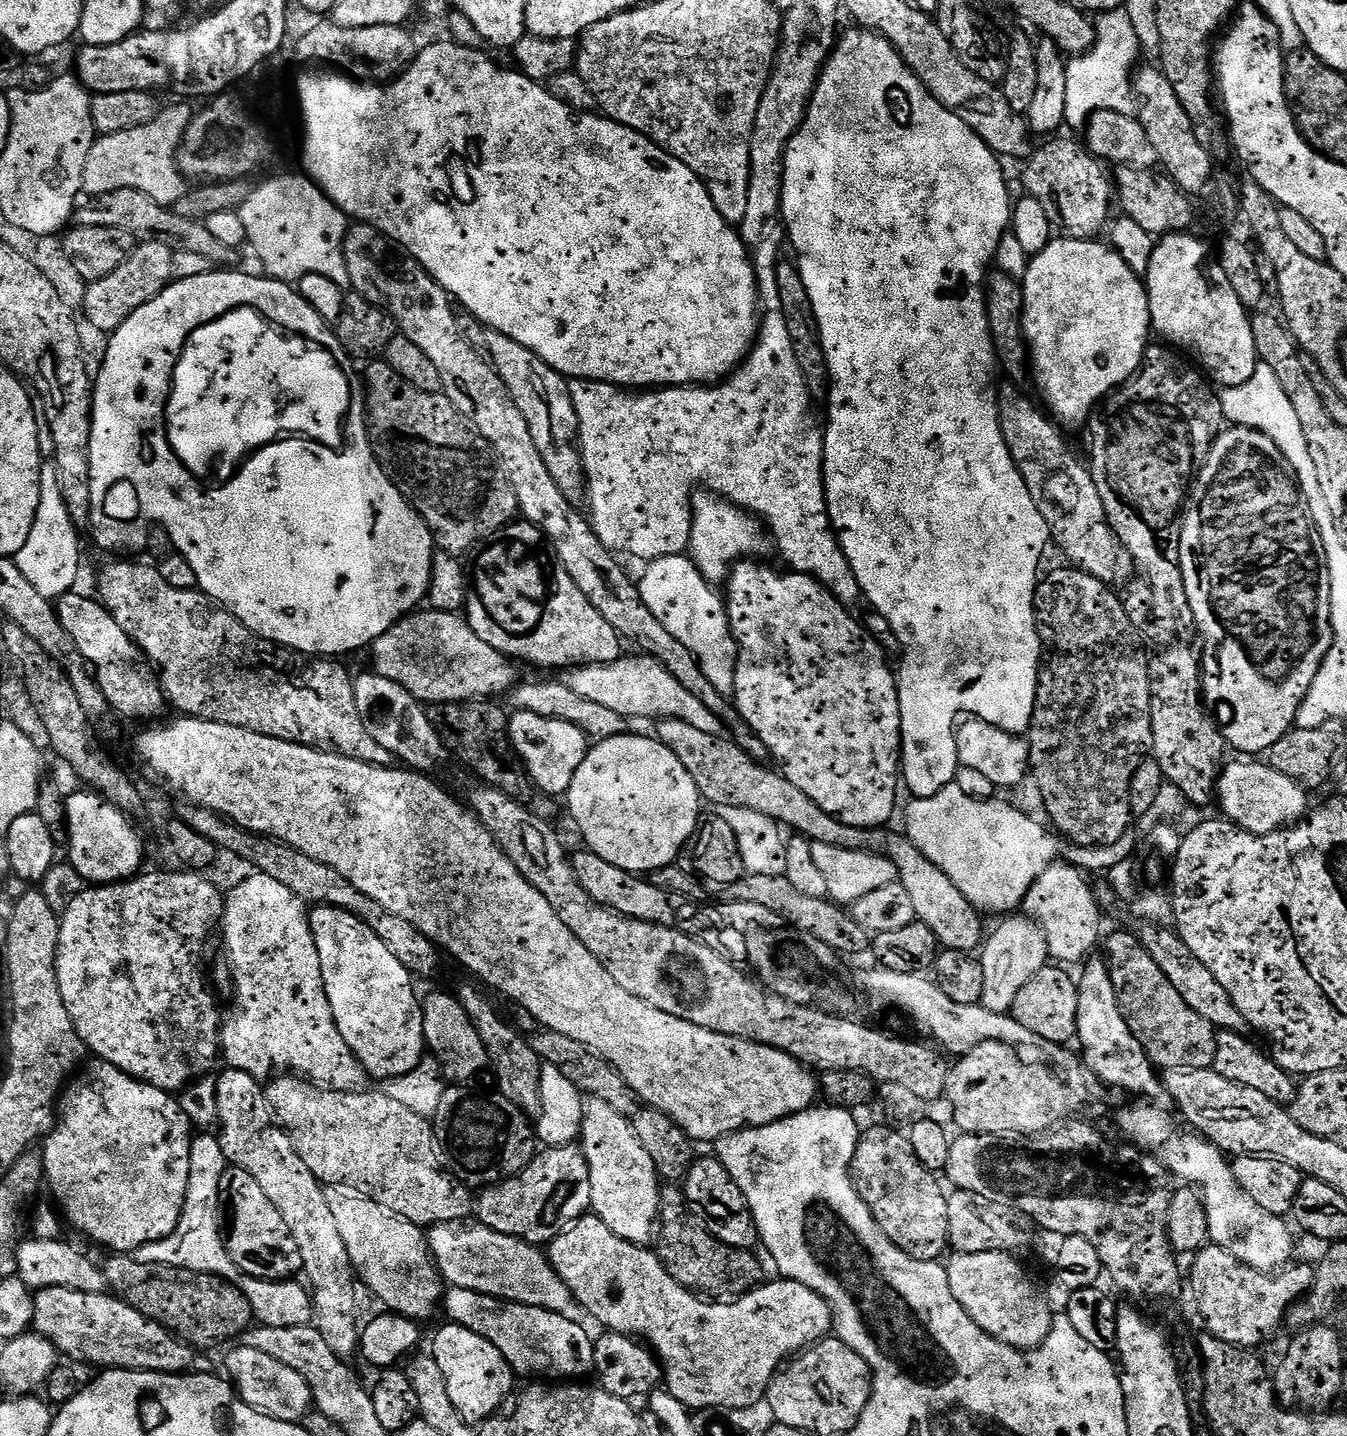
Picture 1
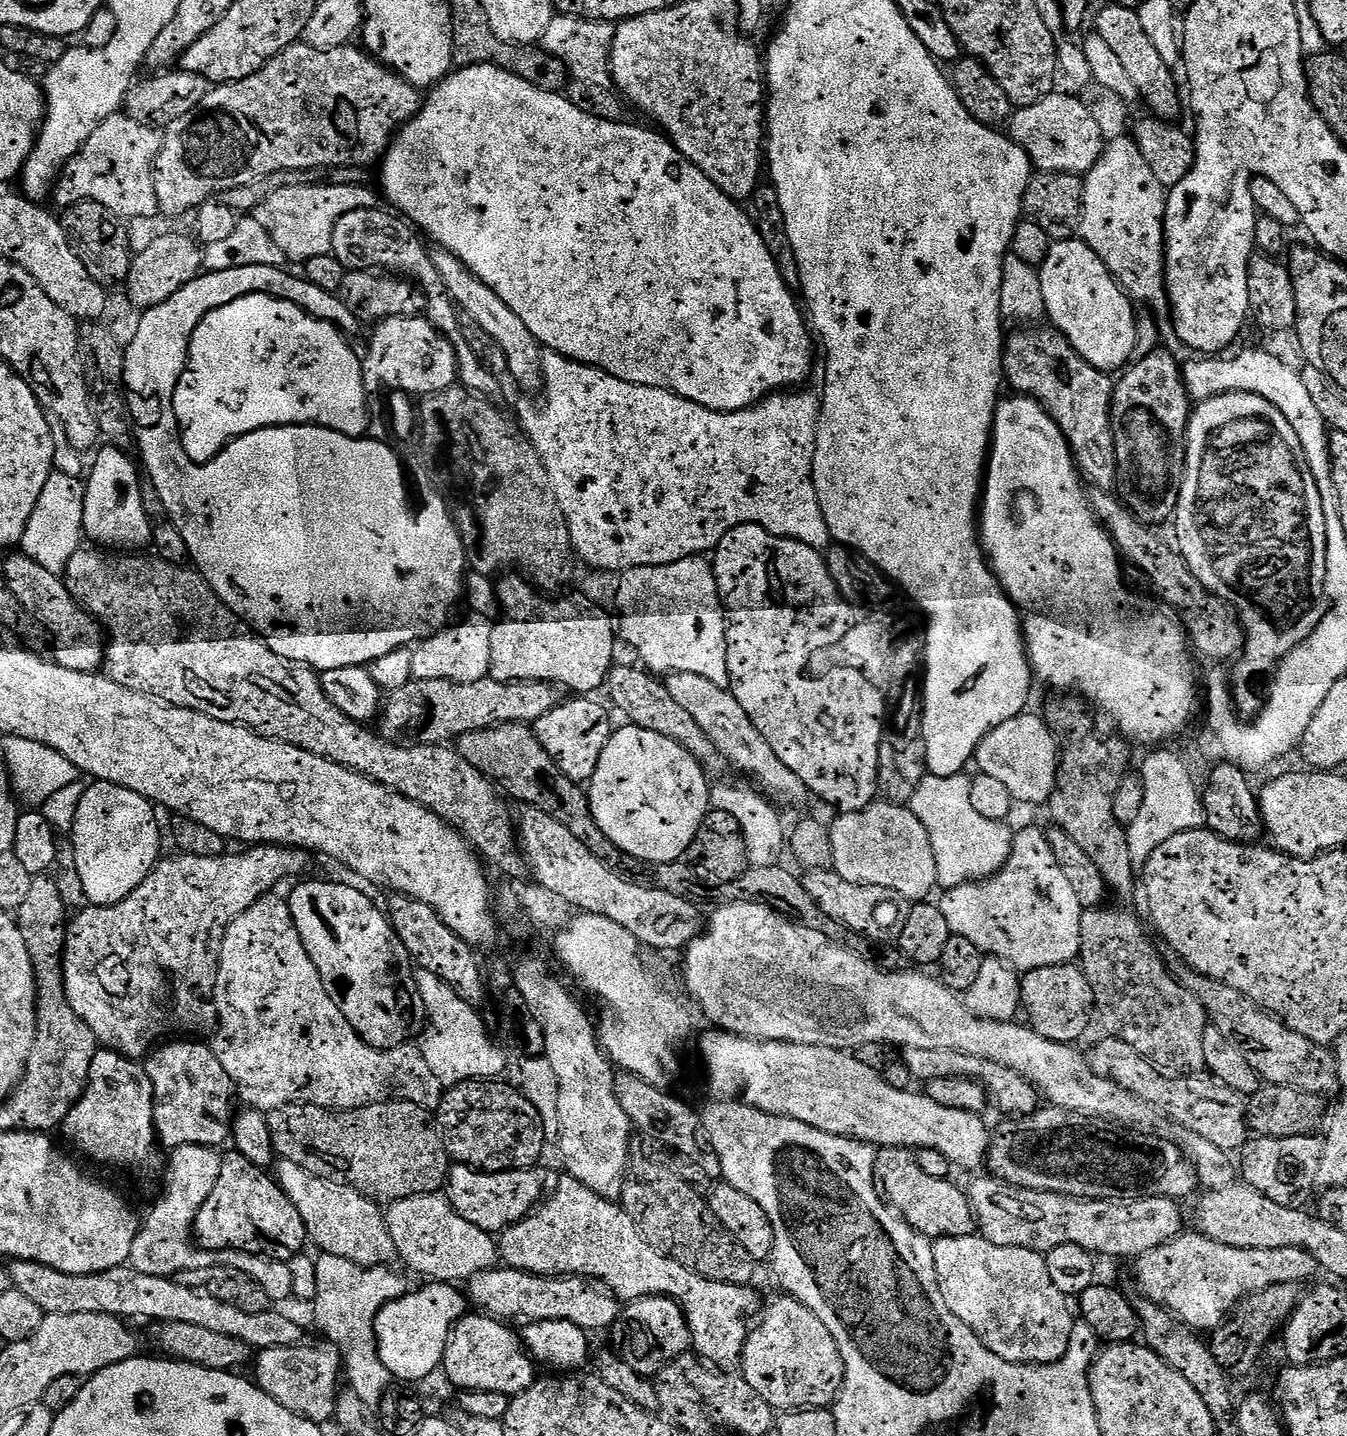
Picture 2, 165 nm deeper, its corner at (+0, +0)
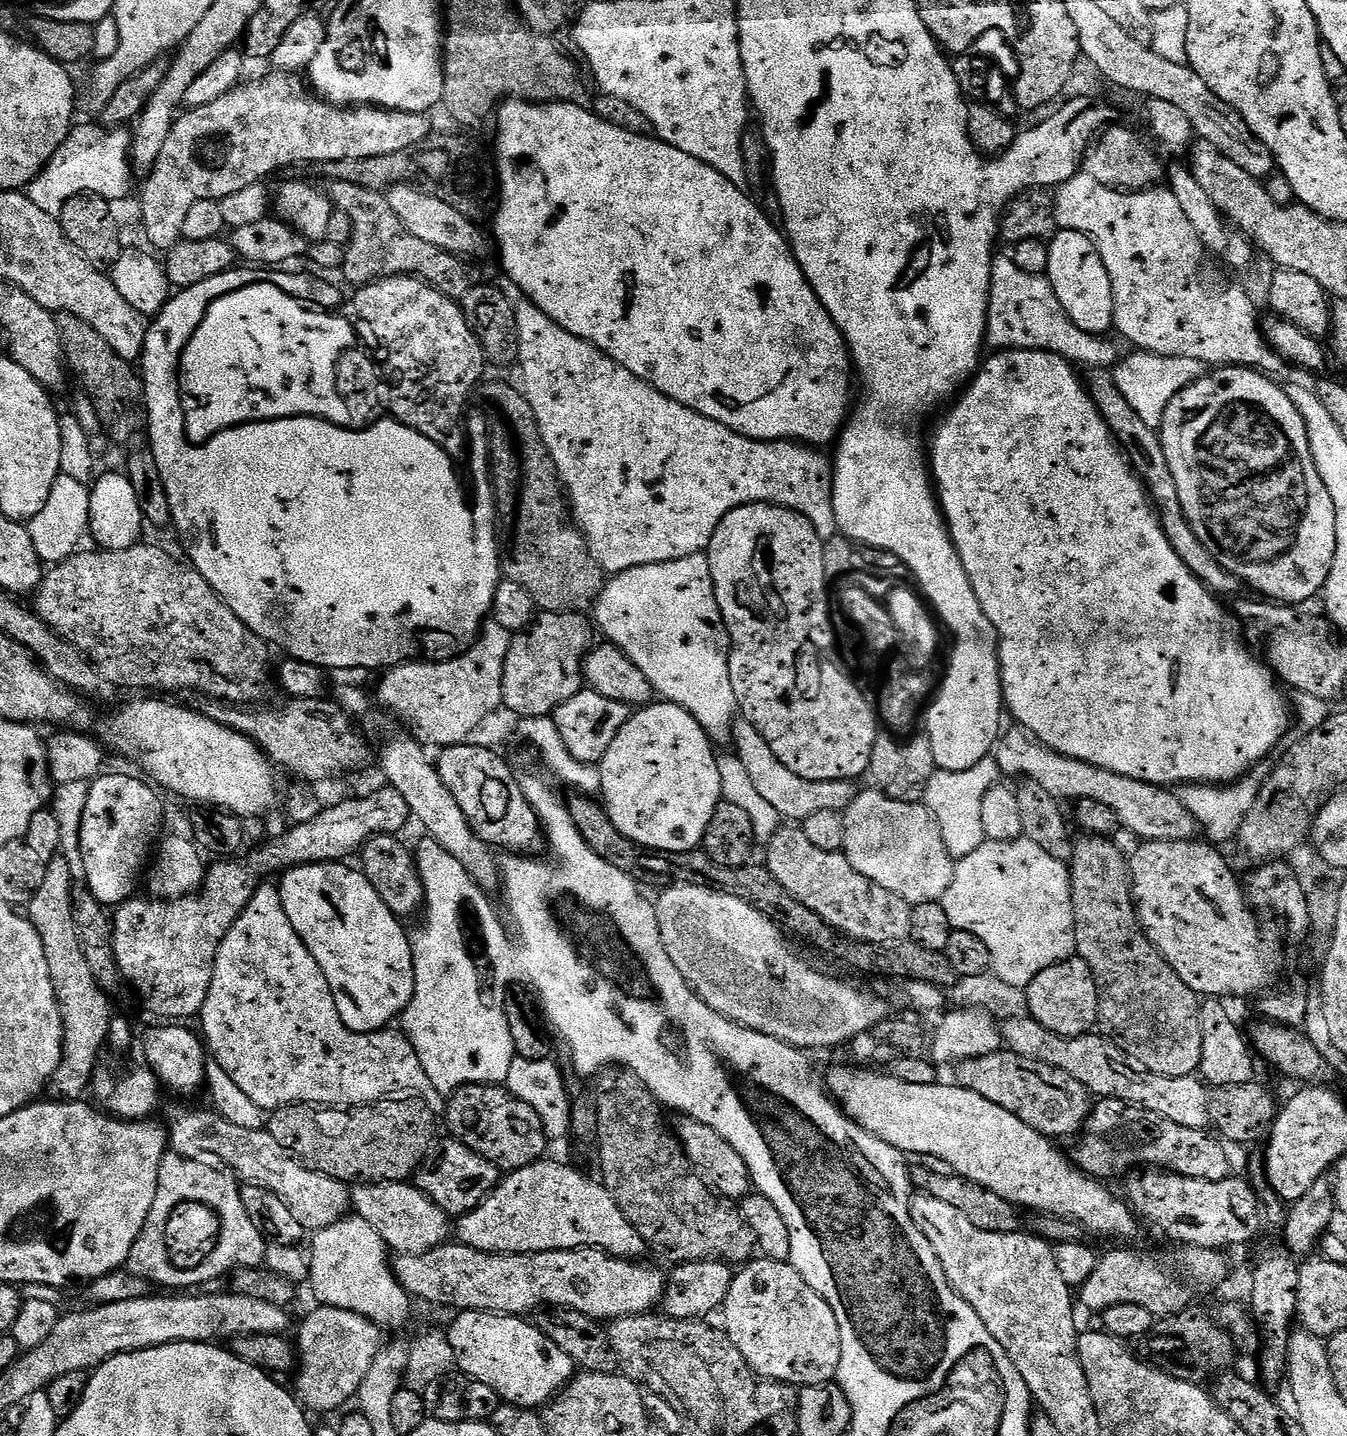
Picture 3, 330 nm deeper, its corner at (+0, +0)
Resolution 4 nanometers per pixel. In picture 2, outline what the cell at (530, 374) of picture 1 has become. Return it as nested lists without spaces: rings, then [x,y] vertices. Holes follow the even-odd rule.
[[[439,246],[433,247],[431,254],[434,266],[444,283],[444,290],[455,302],[457,309],[463,315],[474,318],[474,322],[478,322],[478,326],[482,326],[482,330],[486,330],[486,334],[490,334],[490,338],[494,338],[494,342],[502,346],[502,354],[506,354],[508,363],[507,375],[512,375],[528,391],[525,393],[539,393],[544,387],[542,346],[534,338],[534,334],[526,330],[522,318],[518,318],[518,314],[514,314],[514,310],[510,310],[510,306],[506,306],[506,302],[502,302],[502,298],[498,298],[498,294],[494,294],[494,290],[490,290],[490,286],[486,286],[486,282],[482,282],[482,278],[474,275],[454,254]]]

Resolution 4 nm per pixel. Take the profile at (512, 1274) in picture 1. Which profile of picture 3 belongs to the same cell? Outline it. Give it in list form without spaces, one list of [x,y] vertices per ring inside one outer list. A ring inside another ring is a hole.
[[[360,1182],[351,1189],[351,1194],[355,1215],[365,1219],[381,1235],[393,1253],[422,1254],[449,1239],[448,1213],[430,1202],[430,1198],[426,1198],[426,1194],[422,1194],[411,1183]]]

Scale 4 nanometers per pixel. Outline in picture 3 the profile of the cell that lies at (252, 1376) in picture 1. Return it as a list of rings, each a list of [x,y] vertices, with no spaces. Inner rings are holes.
[[[316,1306],[313,1309],[301,1322],[300,1333],[294,1336],[298,1353],[294,1395],[309,1413],[332,1412],[359,1393],[363,1379],[384,1345],[384,1338],[381,1327],[362,1314],[338,1310],[334,1306]]]

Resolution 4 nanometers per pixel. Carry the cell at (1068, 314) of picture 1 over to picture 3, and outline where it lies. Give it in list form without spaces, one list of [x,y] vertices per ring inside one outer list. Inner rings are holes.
[[[1060,230],[1051,237],[1048,249],[1048,281],[1058,302],[1062,304],[1062,310],[1066,310],[1068,320],[1074,322],[1078,330],[1086,330],[1095,336],[1108,334],[1108,331],[1111,333],[1114,328],[1114,290],[1096,243],[1081,232]]]

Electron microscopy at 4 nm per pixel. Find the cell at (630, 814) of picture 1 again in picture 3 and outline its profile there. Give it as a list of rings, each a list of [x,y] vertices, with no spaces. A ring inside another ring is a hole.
[[[653,702],[633,711],[629,715],[626,726],[622,726],[622,730],[618,730],[618,738],[614,738],[614,742],[610,742],[610,750],[606,750],[606,754],[600,759],[598,765],[600,770],[599,795],[602,797],[602,803],[608,812],[610,822],[614,822],[614,826],[626,838],[630,838],[635,844],[640,844],[644,848],[653,848],[659,852],[690,852],[699,849],[704,843],[706,826],[710,826],[710,818],[714,818],[714,810],[720,805],[722,799],[722,777],[718,774],[717,755],[718,752],[712,739],[708,737],[706,730],[702,730],[702,726],[698,726],[698,718],[694,718],[694,714],[682,710],[682,706],[667,702]]]

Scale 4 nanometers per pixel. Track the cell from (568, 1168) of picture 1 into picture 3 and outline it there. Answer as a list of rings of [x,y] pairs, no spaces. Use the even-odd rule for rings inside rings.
[[[445,1138],[437,1139],[423,1162],[416,1167],[414,1186],[430,1202],[434,1202],[449,1217],[459,1218],[473,1212],[500,1183],[502,1173],[495,1168],[486,1158],[474,1154],[470,1146],[461,1140]]]

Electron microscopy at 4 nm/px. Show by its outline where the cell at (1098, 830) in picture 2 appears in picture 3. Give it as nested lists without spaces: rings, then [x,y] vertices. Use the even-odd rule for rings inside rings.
[[[1081,835],[1072,845],[1070,861],[1076,923],[1075,955],[1090,966],[1090,974],[1094,974],[1094,982],[1098,986],[1098,1028],[1128,1055],[1129,1061],[1135,1062],[1143,1071],[1170,1078],[1191,1076],[1199,1069],[1202,1058],[1202,1030],[1198,1026],[1202,1000],[1194,990],[1190,990],[1190,986],[1186,986],[1186,982],[1182,982],[1182,978],[1178,978],[1174,966],[1166,962],[1140,925],[1132,901],[1129,857],[1126,852],[1124,856],[1116,842],[1106,836]]]

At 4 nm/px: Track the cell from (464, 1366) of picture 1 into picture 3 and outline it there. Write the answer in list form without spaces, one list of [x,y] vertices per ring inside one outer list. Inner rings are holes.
[[[460,1312],[457,1317],[446,1328],[455,1367],[470,1379],[490,1386],[503,1403],[539,1409],[572,1379],[572,1359],[562,1354],[535,1323],[519,1316],[500,1316],[496,1312]]]

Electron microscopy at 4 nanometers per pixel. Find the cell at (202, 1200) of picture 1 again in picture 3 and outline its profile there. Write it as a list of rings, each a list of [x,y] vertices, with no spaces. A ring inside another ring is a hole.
[[[171,1150],[165,1152],[158,1170],[158,1190],[154,1194],[154,1206],[150,1206],[150,1214],[146,1214],[146,1226],[142,1226],[138,1242],[134,1242],[134,1250],[130,1250],[127,1271],[147,1280],[149,1285],[161,1284],[164,1287],[161,1289],[164,1290],[196,1290],[199,1289],[196,1288],[199,1284],[208,1284],[219,1276],[227,1277],[237,1268],[259,1268],[265,1263],[270,1244],[260,1233],[258,1226],[250,1222],[250,1214],[246,1214],[237,1177],[231,1171],[211,1166],[216,1167],[203,1159],[191,1160]],[[186,1202],[210,1206],[220,1217],[220,1233],[210,1258],[193,1268],[174,1266],[174,1262],[170,1262],[164,1241],[170,1214],[174,1214],[179,1204]]]

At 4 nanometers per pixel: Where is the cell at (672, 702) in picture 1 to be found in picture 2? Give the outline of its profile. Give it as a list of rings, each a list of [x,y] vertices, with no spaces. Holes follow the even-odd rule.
[[[674,672],[667,677],[666,683],[670,690],[670,698],[674,698],[674,702],[678,702],[694,717],[694,722],[702,726],[706,738],[714,742],[721,755],[731,765],[733,763],[753,776],[761,784],[761,789],[769,788],[764,790],[773,797],[785,796],[792,804],[804,804],[810,800],[809,790],[802,778],[798,778],[798,774],[794,774],[794,770],[790,770],[790,766],[786,766],[786,762],[782,762],[782,758],[778,758],[778,754],[770,750],[770,742],[766,742],[766,738],[758,734],[758,726],[750,722],[750,714],[742,710],[742,702],[734,698],[732,691],[710,682],[710,678],[702,678],[702,674]]]

